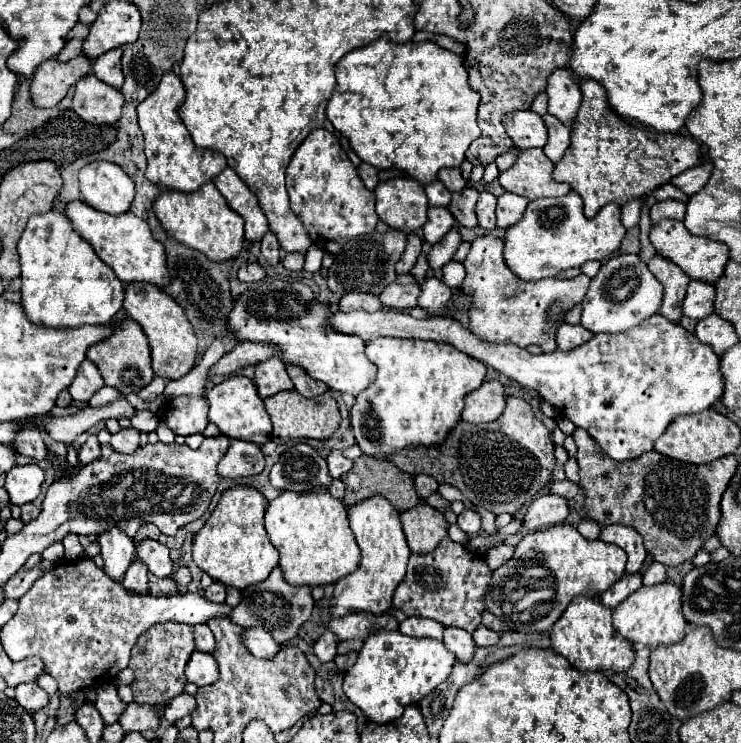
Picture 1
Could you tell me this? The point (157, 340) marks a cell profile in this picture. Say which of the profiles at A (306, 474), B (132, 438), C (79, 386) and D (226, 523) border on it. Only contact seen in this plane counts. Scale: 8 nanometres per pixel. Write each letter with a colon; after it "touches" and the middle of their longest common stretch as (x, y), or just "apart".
A: apart
B: apart
C: apart
D: apart

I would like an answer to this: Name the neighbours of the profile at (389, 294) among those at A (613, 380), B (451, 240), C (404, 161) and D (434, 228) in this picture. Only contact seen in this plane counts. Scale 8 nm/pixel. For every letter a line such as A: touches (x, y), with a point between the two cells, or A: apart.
A: touches (392, 309)
B: apart
C: apart
D: apart

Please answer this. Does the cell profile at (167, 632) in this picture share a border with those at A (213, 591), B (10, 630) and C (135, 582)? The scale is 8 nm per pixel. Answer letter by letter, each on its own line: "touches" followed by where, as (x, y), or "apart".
A: apart
B: touches (148, 630)
C: apart

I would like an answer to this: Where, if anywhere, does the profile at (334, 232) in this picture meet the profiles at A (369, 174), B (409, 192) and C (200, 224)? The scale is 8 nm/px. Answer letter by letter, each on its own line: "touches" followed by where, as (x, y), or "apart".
A: touches (361, 180)
B: touches (375, 205)
C: apart

